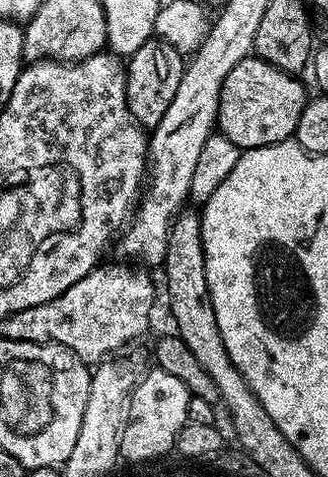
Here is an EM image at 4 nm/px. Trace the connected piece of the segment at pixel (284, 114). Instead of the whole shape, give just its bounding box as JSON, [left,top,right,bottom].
[216,54,307,150]

